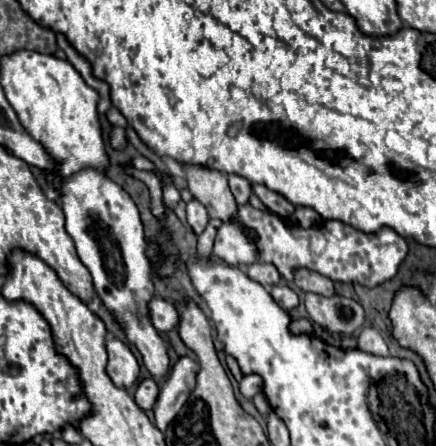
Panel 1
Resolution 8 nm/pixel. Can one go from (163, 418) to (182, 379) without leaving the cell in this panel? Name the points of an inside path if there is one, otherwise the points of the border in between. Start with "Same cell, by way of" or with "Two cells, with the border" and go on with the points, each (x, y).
Same cell, by way of (163, 417)

